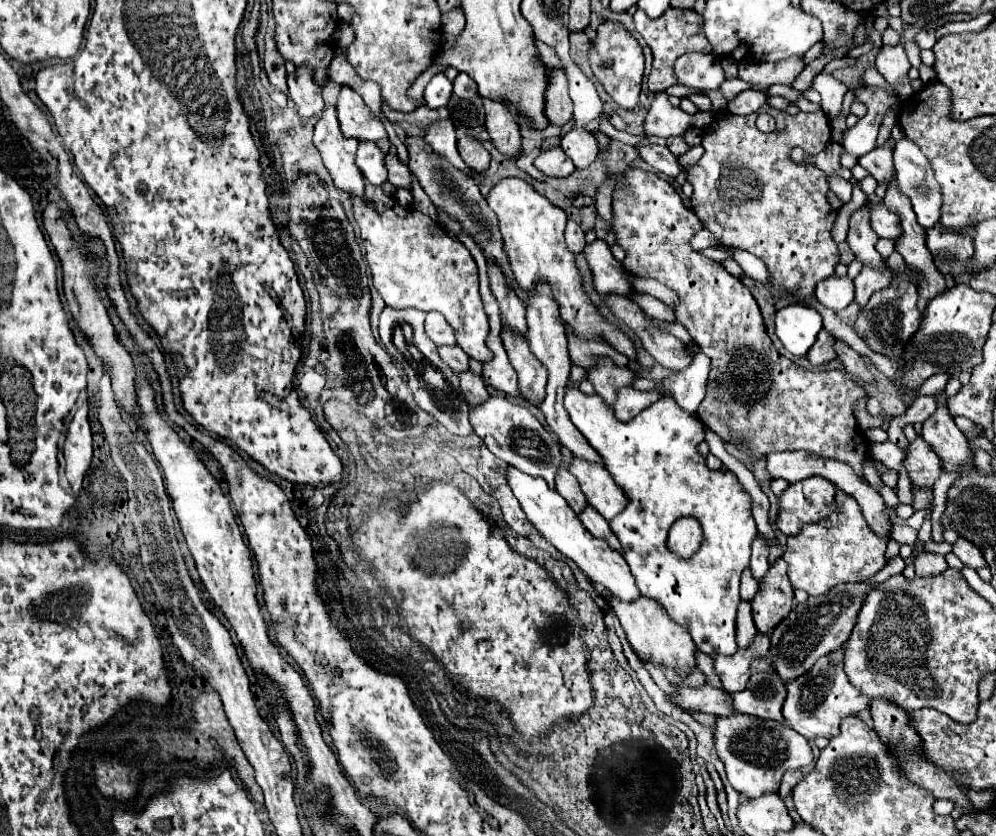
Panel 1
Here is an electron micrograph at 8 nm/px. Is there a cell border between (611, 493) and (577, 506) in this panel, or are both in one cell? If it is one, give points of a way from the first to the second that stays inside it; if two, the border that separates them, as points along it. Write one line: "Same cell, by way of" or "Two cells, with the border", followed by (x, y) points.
Two cells, with the border (571, 462), (570, 473), (578, 479), (580, 489), (586, 495), (590, 505)

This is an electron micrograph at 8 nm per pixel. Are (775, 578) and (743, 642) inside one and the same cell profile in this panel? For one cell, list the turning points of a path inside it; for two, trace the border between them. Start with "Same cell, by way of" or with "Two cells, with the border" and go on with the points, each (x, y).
Two cells, with the border (750, 602), (753, 620), (759, 632)

